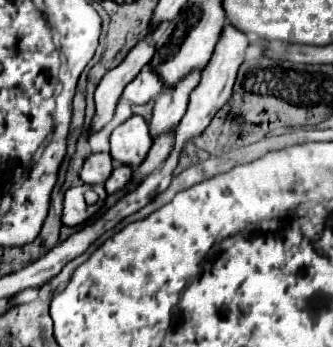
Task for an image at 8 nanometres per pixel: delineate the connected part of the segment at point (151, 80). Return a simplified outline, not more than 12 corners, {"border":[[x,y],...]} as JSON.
{"border":[[145,66],[123,98],[145,104],[163,90],[159,74]]}

